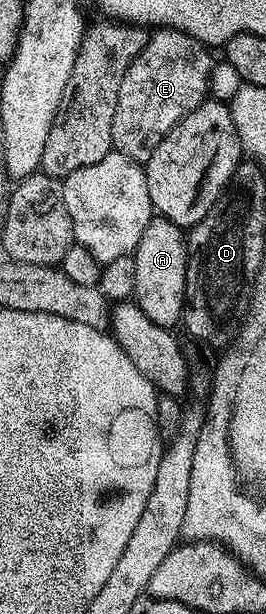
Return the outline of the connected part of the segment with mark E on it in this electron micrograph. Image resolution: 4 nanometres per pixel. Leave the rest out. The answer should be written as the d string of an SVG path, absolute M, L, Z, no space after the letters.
M171 29L153 30L142 53L134 57L130 69L126 69L126 77L122 77L122 89L118 89L118 105L114 109L113 148L136 163L147 163L154 149L158 149L160 142L168 136L170 129L174 129L174 125L179 119L186 117L186 113L198 109L198 105L209 94L208 78L212 75L214 66L212 55L209 48L186 33Z

